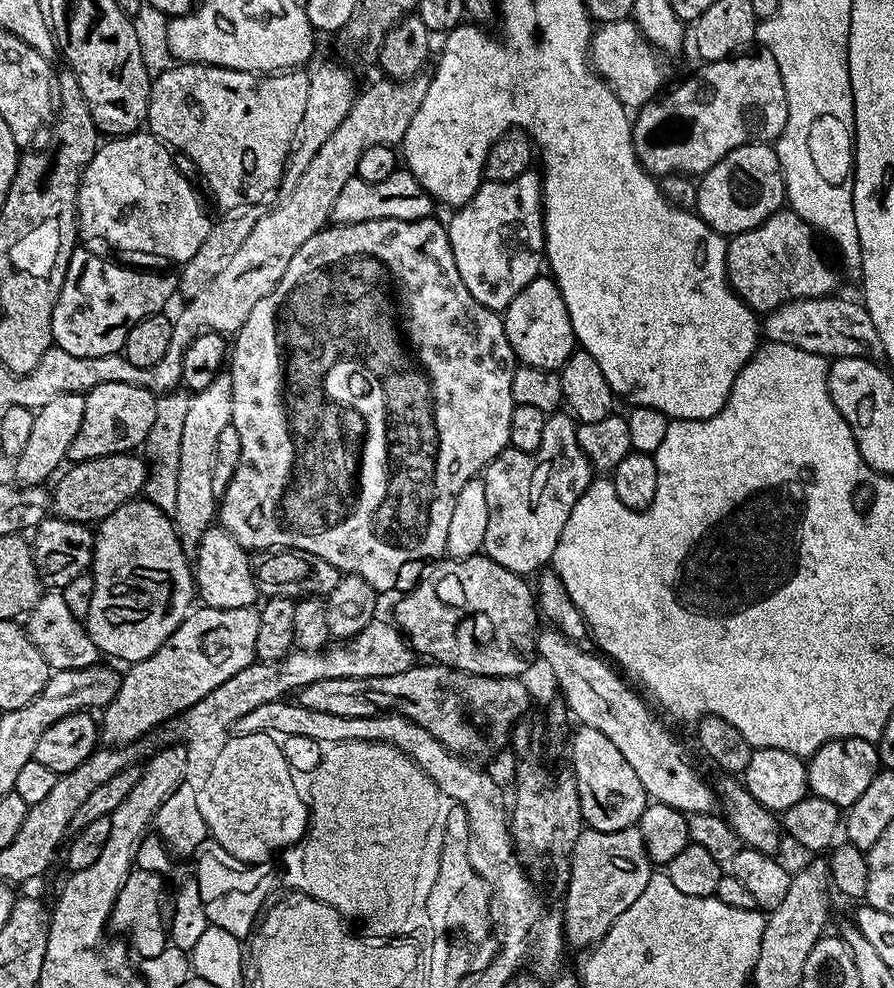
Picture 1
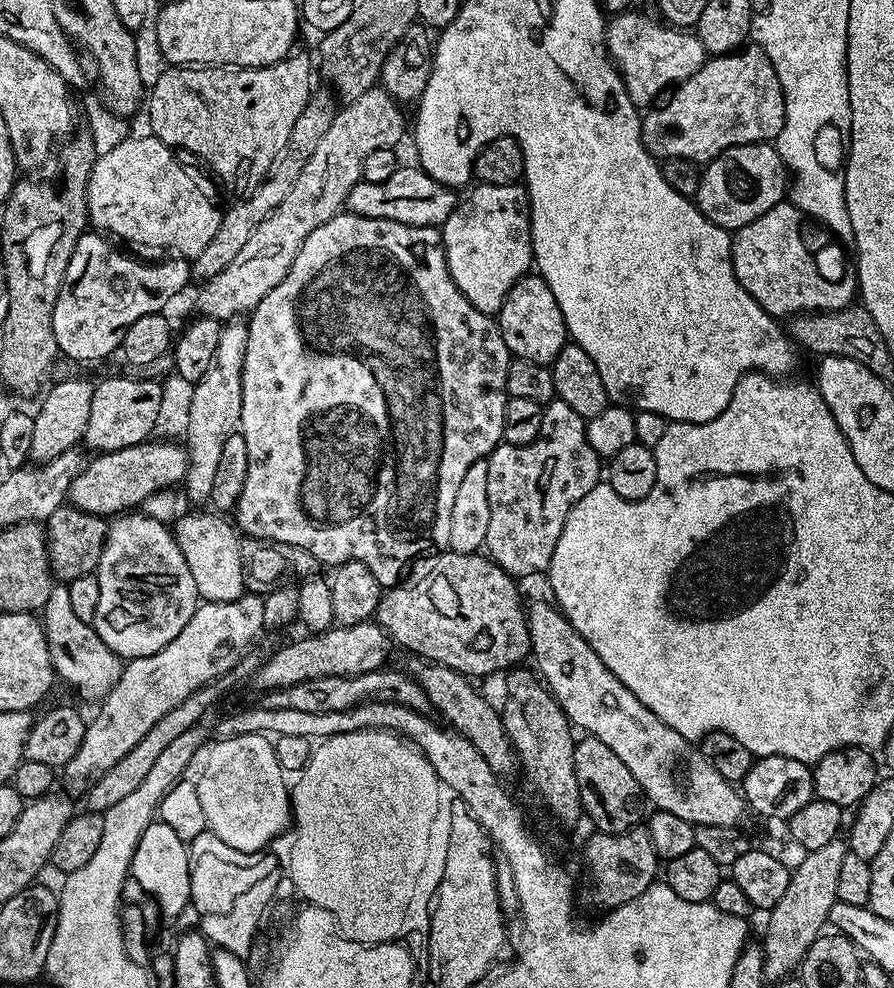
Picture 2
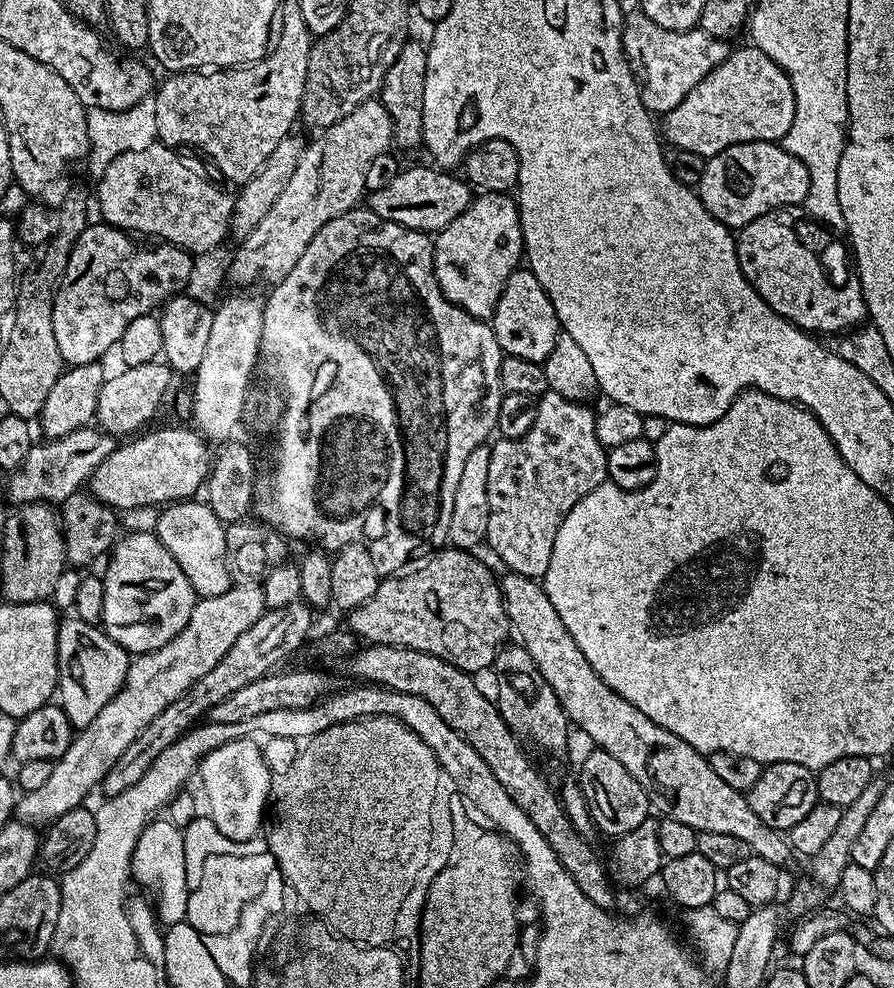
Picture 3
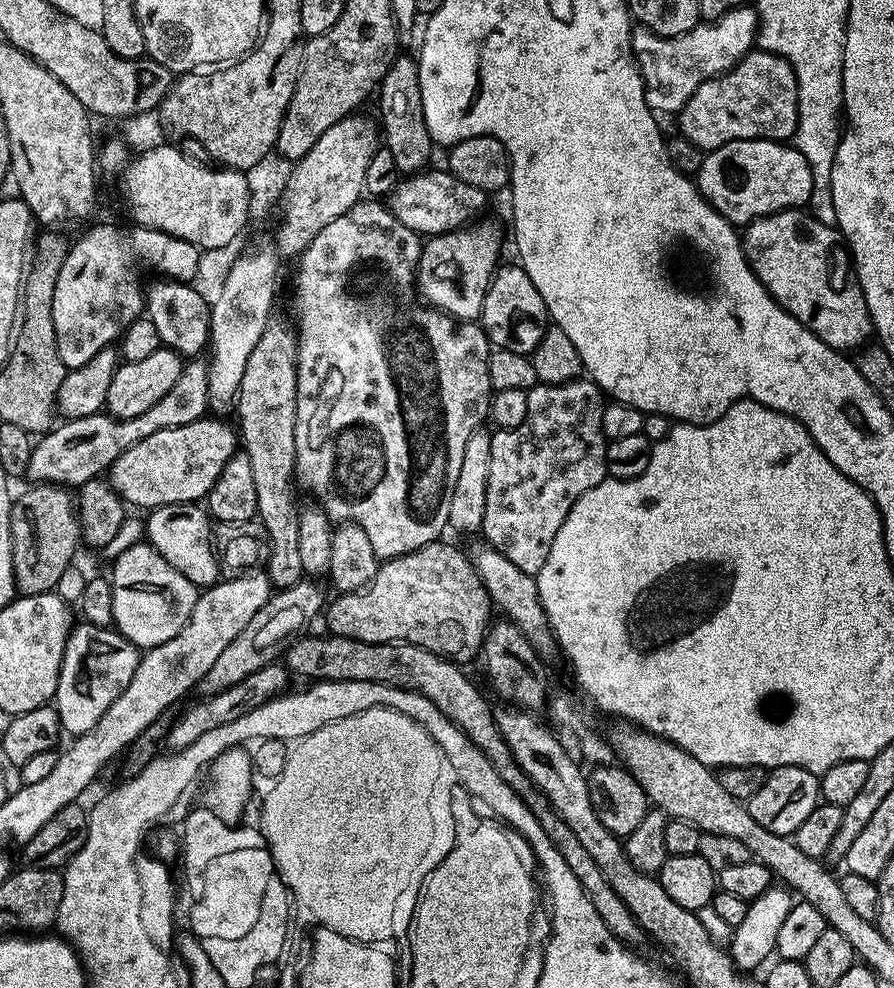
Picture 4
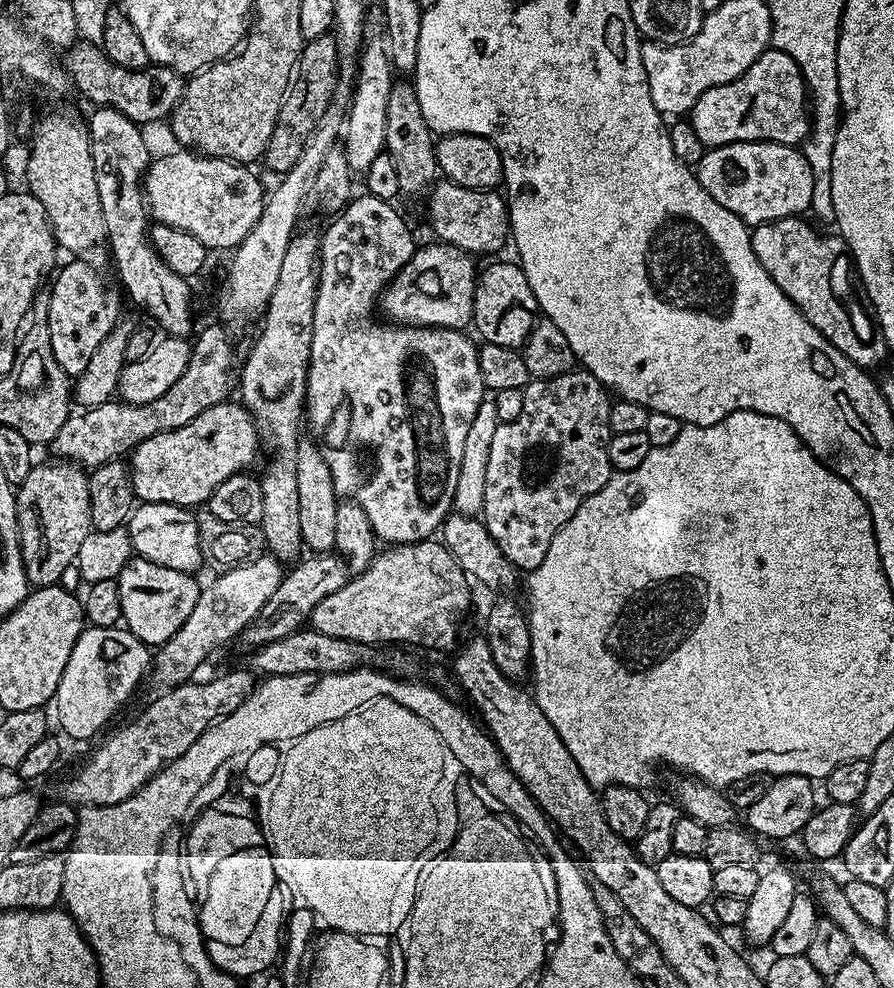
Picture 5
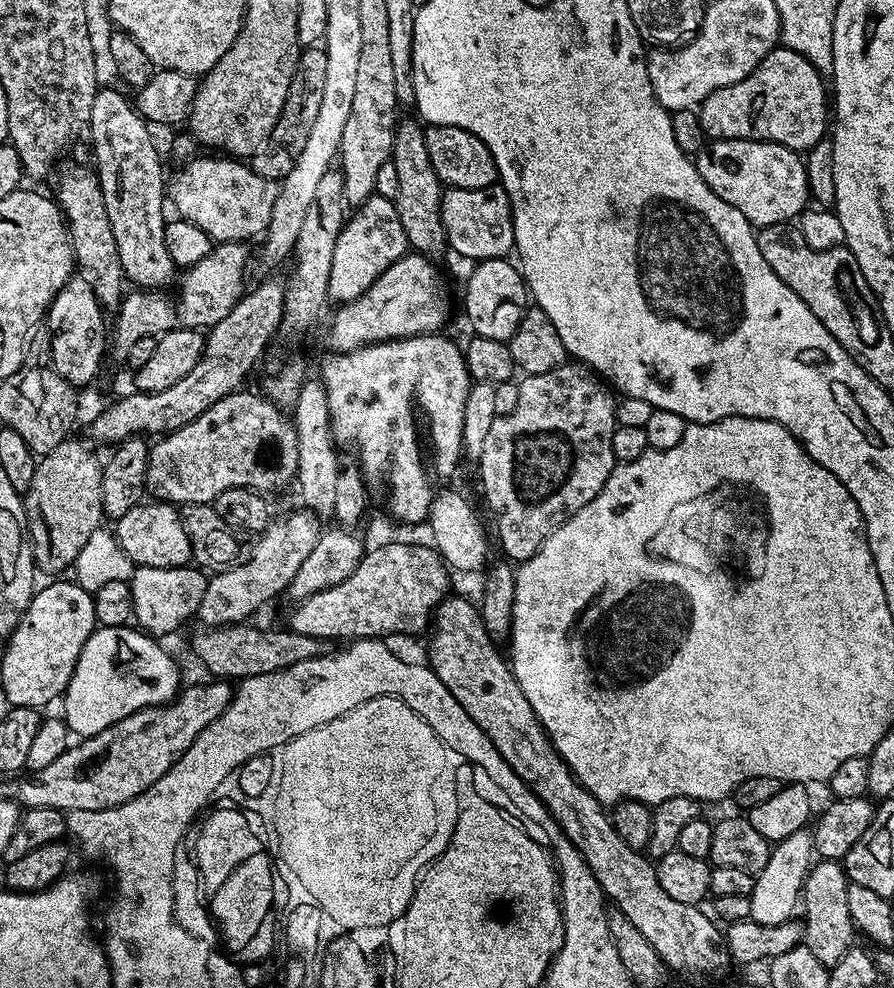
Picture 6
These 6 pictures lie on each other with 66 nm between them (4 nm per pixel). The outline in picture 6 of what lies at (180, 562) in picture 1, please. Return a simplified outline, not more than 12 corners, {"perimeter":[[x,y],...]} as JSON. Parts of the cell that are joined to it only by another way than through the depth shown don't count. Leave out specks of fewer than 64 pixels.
{"perimeter":[[137,567],[132,615],[156,638],[199,613],[209,577]]}

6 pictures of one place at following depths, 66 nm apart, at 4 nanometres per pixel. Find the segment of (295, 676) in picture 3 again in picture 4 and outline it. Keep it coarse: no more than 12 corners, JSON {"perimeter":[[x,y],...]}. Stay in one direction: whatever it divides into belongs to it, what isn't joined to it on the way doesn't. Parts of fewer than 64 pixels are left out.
{"perimeter":[[283,663],[197,699],[166,732],[172,750],[289,691]]}

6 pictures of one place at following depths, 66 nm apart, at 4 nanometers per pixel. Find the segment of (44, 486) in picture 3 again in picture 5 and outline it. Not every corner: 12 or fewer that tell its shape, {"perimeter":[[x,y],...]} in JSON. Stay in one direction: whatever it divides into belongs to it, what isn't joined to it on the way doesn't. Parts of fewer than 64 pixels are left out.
{"perimeter":[[223,323],[195,333],[162,398],[73,411],[52,440],[91,470],[194,422],[234,392]]}

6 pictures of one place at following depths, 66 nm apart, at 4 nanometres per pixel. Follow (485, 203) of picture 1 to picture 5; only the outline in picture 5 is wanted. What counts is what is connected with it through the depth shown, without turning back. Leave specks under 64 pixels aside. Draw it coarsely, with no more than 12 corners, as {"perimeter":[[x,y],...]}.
{"perimeter":[[417,247],[378,304],[389,321],[463,329],[478,264]]}

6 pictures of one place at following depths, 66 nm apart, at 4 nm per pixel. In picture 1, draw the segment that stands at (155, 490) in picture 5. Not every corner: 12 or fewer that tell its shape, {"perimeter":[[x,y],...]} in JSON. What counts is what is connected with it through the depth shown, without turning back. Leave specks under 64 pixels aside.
{"perimeter":[[136,454],[73,463],[55,481],[59,519],[91,525],[143,493]]}

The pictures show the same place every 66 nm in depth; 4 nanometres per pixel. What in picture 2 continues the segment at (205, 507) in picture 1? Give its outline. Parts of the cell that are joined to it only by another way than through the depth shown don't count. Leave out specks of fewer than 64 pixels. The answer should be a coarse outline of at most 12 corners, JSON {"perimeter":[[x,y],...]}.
{"perimeter":[[248,325],[221,327],[193,390],[182,489],[211,497],[237,431]]}

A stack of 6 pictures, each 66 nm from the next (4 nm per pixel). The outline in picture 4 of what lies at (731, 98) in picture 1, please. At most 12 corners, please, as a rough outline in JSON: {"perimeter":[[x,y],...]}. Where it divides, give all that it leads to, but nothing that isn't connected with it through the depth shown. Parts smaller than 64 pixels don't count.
{"perimeter":[[747,52],[678,113],[702,150],[788,142],[799,117],[790,62]]}

